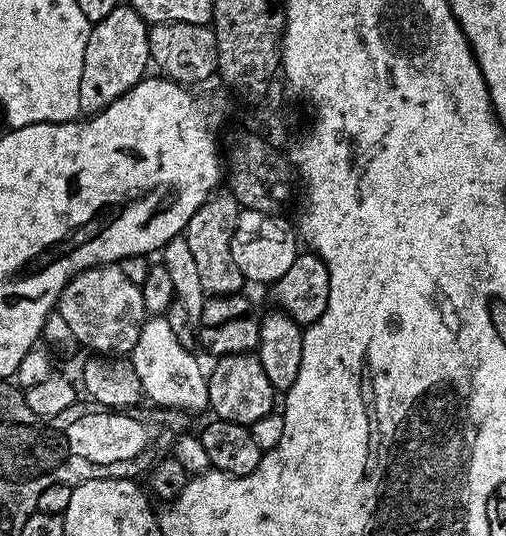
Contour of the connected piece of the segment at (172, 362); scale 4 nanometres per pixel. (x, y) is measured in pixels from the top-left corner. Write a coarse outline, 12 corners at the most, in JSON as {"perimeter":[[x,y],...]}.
{"perimeter":[[164,317],[146,318],[131,360],[150,404],[209,406],[206,368]]}

